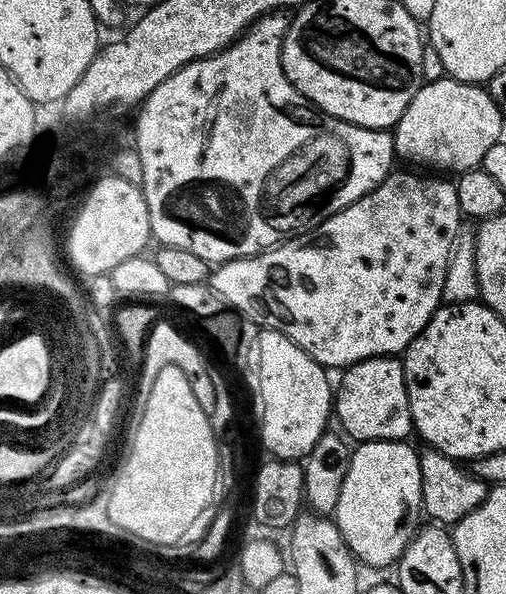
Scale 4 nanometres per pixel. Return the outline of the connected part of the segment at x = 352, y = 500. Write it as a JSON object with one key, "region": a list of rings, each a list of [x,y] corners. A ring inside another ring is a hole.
{"region":[[[376,441],[375,443],[359,442],[353,448],[348,477],[344,477],[344,485],[340,489],[340,501],[336,505],[332,516],[338,524],[344,541],[350,546],[350,552],[359,564],[367,563],[370,567],[390,567],[397,564],[407,545],[414,539],[423,518],[422,486],[420,485],[420,465],[418,451],[410,448],[406,441],[389,443]]]}

